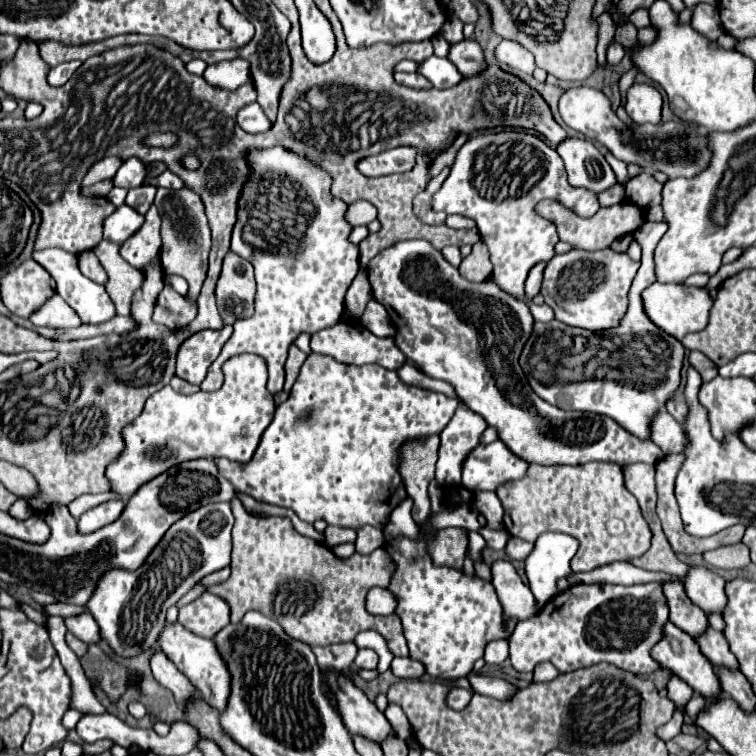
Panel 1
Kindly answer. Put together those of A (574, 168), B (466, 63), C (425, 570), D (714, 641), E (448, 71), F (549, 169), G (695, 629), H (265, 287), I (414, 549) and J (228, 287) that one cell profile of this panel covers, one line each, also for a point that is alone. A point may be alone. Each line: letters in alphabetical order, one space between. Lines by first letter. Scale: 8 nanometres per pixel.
A
B
C I
D
E
F
G
H
J

